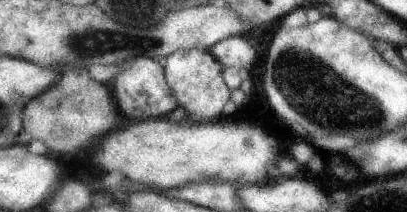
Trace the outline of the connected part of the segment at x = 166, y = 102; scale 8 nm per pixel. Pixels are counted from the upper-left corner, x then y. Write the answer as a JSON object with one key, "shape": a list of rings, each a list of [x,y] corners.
{"shape":[[[133,56],[125,62],[124,69],[111,80],[115,84],[117,98],[121,102],[123,112],[133,118],[133,121],[165,116],[180,106],[166,79],[163,62],[147,56]]]}

